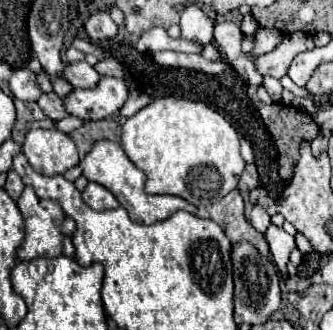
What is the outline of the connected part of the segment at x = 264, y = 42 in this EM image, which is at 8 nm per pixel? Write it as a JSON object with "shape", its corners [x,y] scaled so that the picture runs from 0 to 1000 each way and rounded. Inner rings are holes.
{"shape":[[[775,85],[763,121],[763,164],[799,164],[847,127],[847,103],[823,85]]]}

